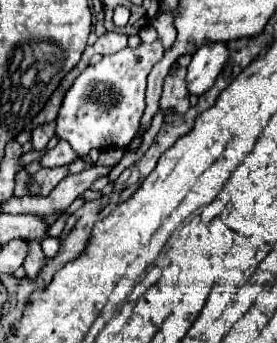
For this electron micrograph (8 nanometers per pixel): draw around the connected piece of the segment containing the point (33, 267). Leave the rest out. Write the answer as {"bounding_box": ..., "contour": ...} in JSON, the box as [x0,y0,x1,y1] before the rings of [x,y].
{"bounding_box":[24,242,46,280],"contour":[[[30,242],[30,246],[32,246],[32,250],[30,250],[28,258],[24,260],[24,270],[26,270],[26,276],[30,280],[34,280],[40,274],[40,270],[46,266],[46,256],[38,242]]]}

